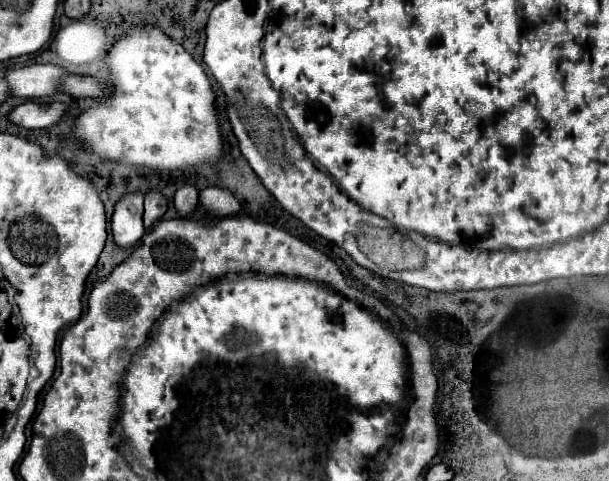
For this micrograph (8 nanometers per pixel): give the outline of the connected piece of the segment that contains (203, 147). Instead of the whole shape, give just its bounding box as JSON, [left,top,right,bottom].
[74,29,222,173]

